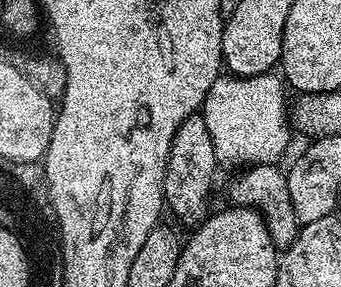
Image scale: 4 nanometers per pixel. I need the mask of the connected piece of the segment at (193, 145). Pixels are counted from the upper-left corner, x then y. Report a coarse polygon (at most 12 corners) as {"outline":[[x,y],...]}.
{"outline":[[202,115],[173,134],[163,183],[181,223],[207,219],[219,159]]}

